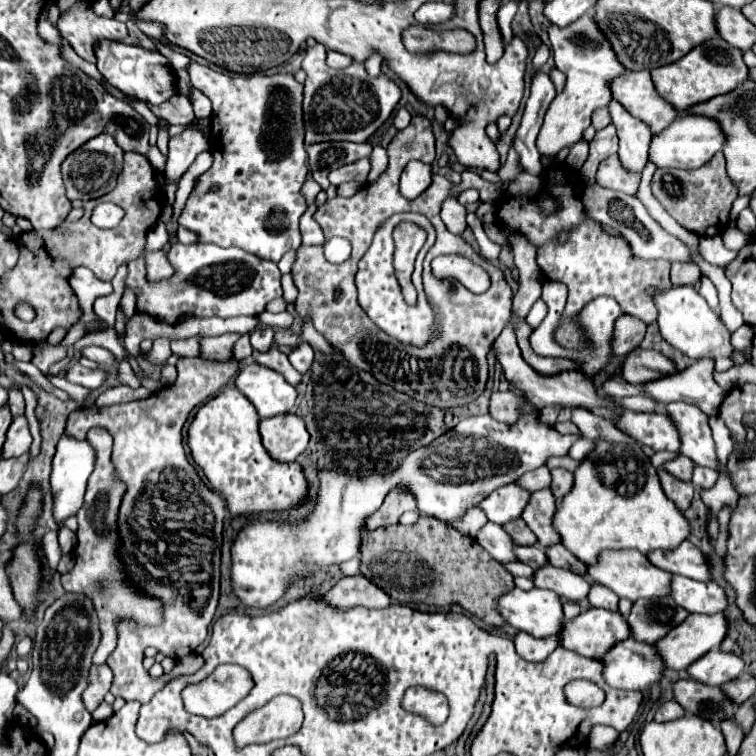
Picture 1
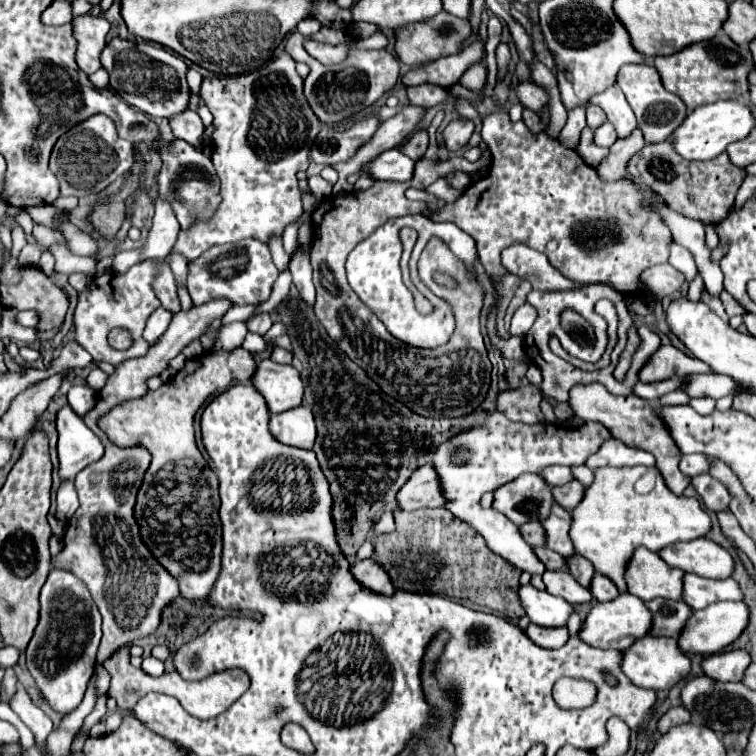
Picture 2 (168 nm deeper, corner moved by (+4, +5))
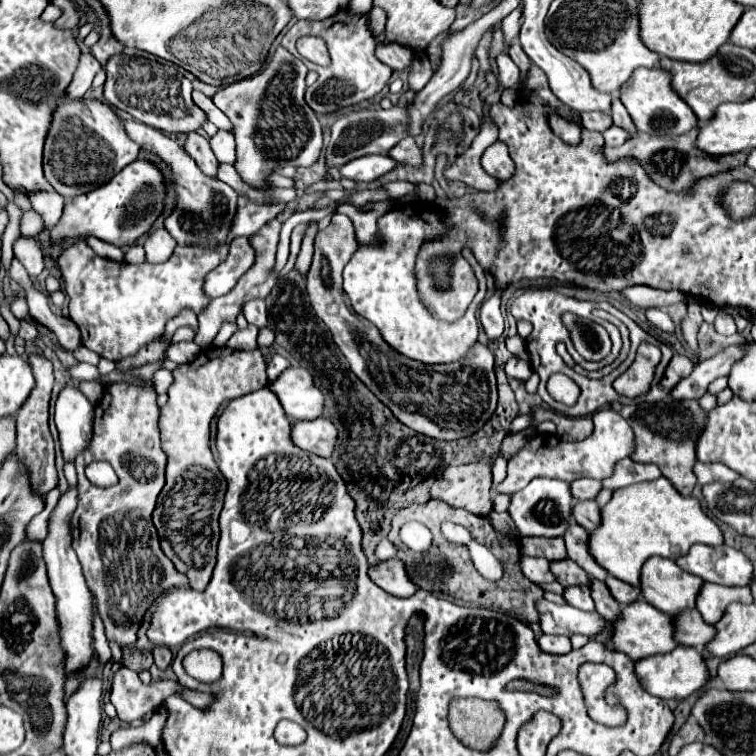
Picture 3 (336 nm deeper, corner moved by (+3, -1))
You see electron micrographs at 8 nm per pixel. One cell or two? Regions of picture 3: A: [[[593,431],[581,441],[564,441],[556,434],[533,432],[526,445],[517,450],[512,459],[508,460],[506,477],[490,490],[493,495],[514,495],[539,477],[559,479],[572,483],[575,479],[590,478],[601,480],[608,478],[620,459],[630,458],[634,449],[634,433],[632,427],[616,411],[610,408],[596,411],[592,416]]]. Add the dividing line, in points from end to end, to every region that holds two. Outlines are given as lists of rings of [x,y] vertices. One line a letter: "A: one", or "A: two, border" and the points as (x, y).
A: one

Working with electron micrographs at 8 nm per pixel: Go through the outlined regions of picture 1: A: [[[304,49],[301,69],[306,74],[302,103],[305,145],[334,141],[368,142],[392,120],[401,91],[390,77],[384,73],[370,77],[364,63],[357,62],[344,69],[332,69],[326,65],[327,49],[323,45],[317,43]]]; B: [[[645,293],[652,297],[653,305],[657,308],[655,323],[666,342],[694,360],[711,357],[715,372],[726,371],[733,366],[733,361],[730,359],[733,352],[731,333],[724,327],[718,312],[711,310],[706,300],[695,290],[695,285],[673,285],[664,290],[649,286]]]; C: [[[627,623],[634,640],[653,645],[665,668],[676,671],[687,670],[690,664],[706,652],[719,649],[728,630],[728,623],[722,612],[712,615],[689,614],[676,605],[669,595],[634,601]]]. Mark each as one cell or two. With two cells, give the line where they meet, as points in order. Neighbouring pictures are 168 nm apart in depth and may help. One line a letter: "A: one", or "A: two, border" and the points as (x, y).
A: one
B: one
C: two, border (689, 614), (670, 629), (652, 644)

